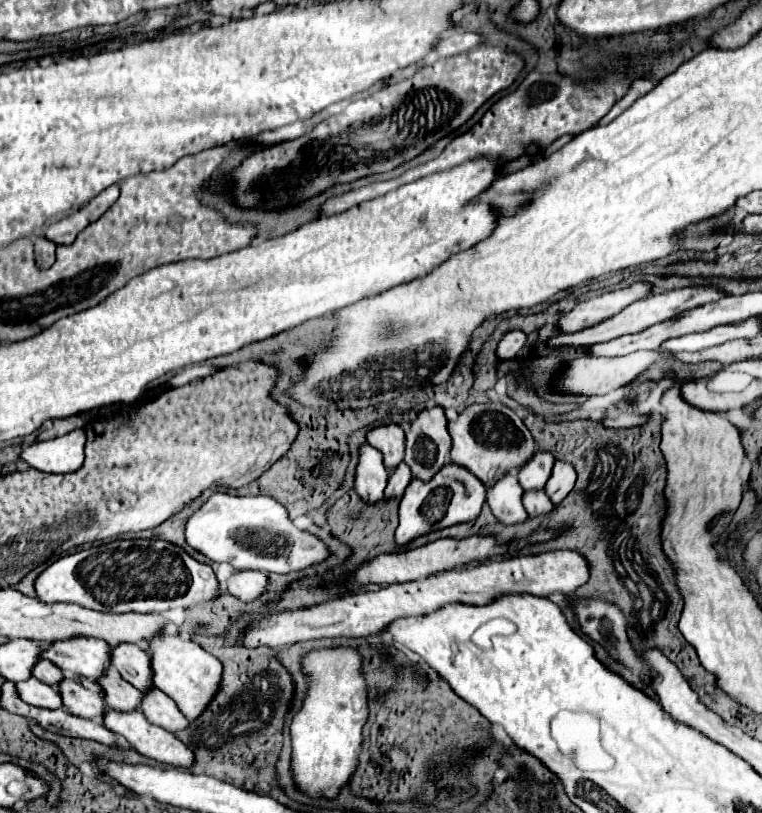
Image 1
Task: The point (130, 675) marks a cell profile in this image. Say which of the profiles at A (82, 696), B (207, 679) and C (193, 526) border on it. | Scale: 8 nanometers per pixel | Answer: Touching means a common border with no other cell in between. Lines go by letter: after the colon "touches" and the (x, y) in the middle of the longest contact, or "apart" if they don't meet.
A: apart
B: touches (150, 667)
C: apart

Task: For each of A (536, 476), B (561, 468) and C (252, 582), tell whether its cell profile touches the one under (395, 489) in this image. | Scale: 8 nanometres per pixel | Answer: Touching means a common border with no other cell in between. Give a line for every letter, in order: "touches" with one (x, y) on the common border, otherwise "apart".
A: apart
B: apart
C: apart

